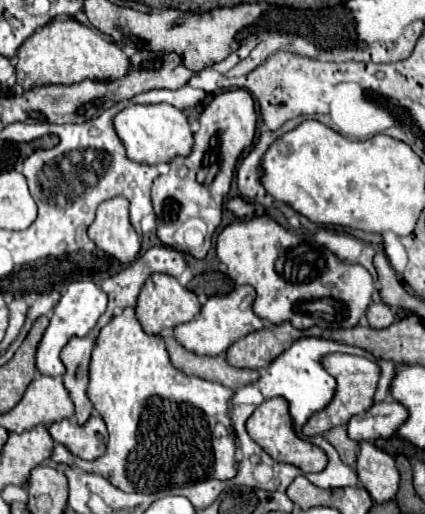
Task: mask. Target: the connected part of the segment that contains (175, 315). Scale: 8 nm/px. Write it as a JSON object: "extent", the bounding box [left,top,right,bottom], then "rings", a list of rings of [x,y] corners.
{"extent":[136,274,200,334],"rings":[[[152,274],[148,282],[144,282],[144,290],[140,290],[140,298],[136,300],[136,318],[144,332],[160,334],[164,328],[174,328],[182,322],[190,322],[200,312],[200,304],[194,292],[182,288],[176,278],[170,274]]]}

